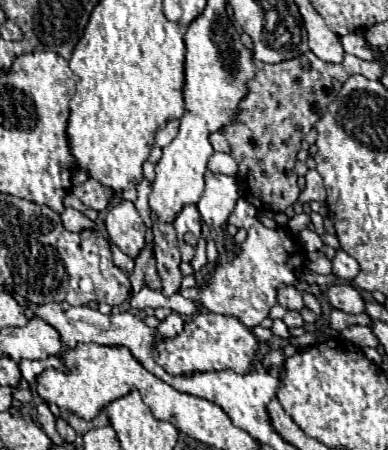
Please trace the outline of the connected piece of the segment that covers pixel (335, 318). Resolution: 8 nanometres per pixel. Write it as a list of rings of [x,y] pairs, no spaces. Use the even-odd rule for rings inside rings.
[[[334,309],[330,313],[330,327],[334,327],[334,329],[340,331],[340,329],[344,329],[348,325],[370,325],[370,319],[368,319],[366,313],[348,315],[348,313],[344,313],[344,311],[338,309]]]

